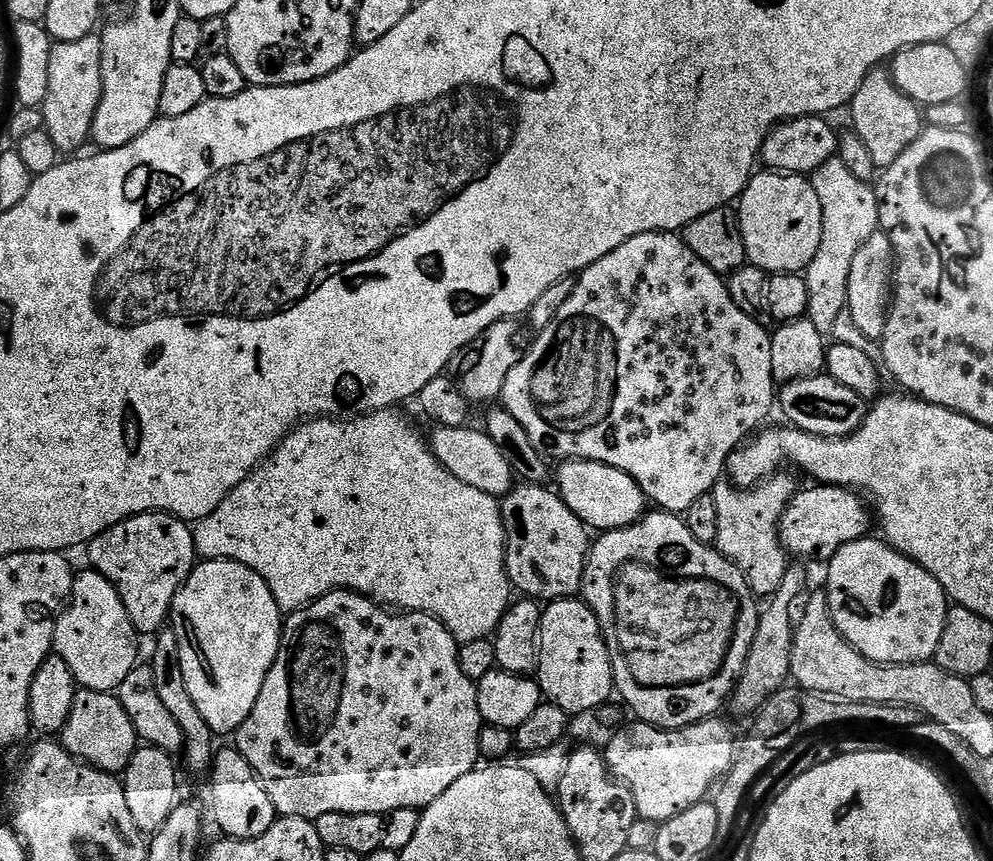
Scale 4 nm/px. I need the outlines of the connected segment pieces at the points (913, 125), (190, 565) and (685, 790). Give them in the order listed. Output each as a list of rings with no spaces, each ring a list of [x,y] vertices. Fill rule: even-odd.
[[[874,70],[866,77],[858,94],[854,94],[850,111],[851,131],[856,132],[858,138],[862,138],[862,142],[866,142],[866,150],[870,150],[877,169],[880,170],[898,162],[902,150],[914,143],[926,127],[921,105],[915,104],[884,70]]]
[[[143,512],[118,522],[118,526],[95,536],[86,552],[94,571],[118,590],[137,633],[149,638],[169,623],[174,598],[198,563],[193,529],[168,512]]]
[[[721,718],[699,720],[685,728],[655,728],[643,722],[625,723],[603,749],[612,776],[634,794],[636,815],[642,820],[665,824],[674,814],[705,803],[704,796],[732,769],[738,747],[732,728]],[[624,728],[624,729],[623,729]],[[717,779],[717,780],[716,780]]]

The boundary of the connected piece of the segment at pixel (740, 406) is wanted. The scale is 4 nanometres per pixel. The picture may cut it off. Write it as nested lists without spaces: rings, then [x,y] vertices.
[[[674,232],[638,234],[634,238],[630,238],[630,242],[622,242],[622,246],[618,246],[618,250],[610,250],[610,254],[606,254],[606,258],[598,258],[598,262],[594,262],[584,272],[579,273],[570,298],[566,298],[566,306],[562,306],[562,310],[558,310],[558,314],[554,318],[554,322],[550,322],[550,326],[539,329],[537,336],[540,337],[533,342],[532,349],[528,353],[525,351],[521,355],[519,362],[514,366],[514,370],[510,370],[510,374],[506,378],[506,386],[504,387],[504,395],[502,397],[503,407],[507,408],[510,414],[514,414],[514,418],[518,418],[518,422],[522,422],[522,430],[526,430],[530,442],[534,442],[536,449],[545,457],[553,458],[552,456],[557,456],[557,461],[560,462],[566,460],[589,460],[590,462],[602,462],[606,466],[614,466],[626,474],[630,474],[630,478],[634,478],[634,482],[638,482],[638,486],[644,491],[645,497],[651,503],[653,500],[656,503],[653,505],[662,512],[683,514],[690,510],[692,503],[698,502],[698,498],[709,495],[712,489],[721,483],[728,466],[729,456],[761,427],[759,424],[771,414],[772,408],[774,412],[774,405],[778,400],[778,385],[774,378],[774,370],[770,366],[772,338],[769,329],[765,325],[759,324],[754,318],[750,318],[750,314],[742,314],[742,310],[738,310],[734,298],[730,298],[730,290],[728,289],[725,277],[720,276],[714,270],[710,270],[710,266],[706,266],[706,262],[702,262],[702,258],[698,258],[698,254],[694,254],[694,250],[690,250],[690,246],[686,246],[683,238]]]

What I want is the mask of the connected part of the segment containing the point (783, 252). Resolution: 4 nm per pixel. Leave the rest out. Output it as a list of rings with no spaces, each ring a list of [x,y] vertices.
[[[757,171],[740,196],[738,215],[747,263],[769,274],[803,274],[808,271],[822,242],[822,202],[818,202],[818,194],[814,194],[814,186],[808,176]]]

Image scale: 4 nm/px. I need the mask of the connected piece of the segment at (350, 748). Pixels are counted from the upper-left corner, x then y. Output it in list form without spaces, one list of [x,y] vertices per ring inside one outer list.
[[[341,590],[326,594],[312,604],[305,604],[285,619],[278,658],[274,658],[274,666],[270,666],[266,682],[262,682],[262,694],[258,694],[254,710],[250,710],[250,718],[246,718],[246,722],[242,722],[242,726],[235,731],[234,746],[242,758],[250,762],[280,816],[297,816],[314,822],[322,814],[374,814],[387,817],[388,813],[403,808],[423,810],[442,798],[442,794],[446,794],[446,790],[450,790],[458,778],[473,772],[482,760],[478,750],[482,721],[478,710],[477,681],[462,674],[462,666],[458,666],[459,653],[460,645],[450,630],[446,630],[446,626],[432,616],[421,612],[401,614],[381,606],[360,592]]]

